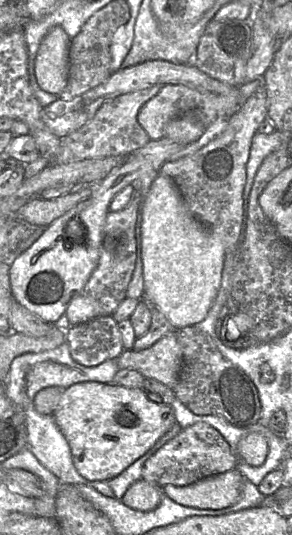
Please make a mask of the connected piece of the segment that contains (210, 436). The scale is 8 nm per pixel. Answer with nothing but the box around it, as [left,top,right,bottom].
[142,422,236,487]

